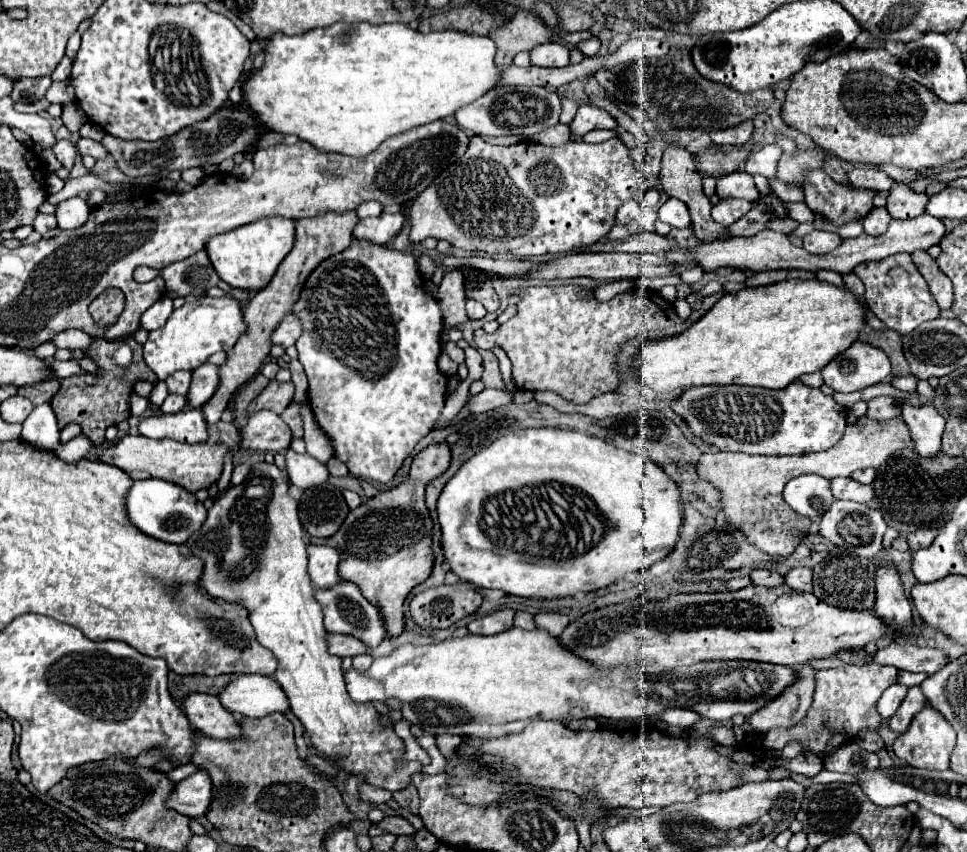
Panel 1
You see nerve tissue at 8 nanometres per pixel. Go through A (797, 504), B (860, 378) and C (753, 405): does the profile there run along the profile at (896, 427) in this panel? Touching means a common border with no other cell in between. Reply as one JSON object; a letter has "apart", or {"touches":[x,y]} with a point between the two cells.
{"A":{"touches":[786,501]},"B":"apart","C":{"touches":[786,454]}}

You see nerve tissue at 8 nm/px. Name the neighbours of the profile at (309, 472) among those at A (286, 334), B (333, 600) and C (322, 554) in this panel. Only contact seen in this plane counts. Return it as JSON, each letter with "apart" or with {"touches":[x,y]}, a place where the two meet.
{"A":"apart","B":"apart","C":"apart"}

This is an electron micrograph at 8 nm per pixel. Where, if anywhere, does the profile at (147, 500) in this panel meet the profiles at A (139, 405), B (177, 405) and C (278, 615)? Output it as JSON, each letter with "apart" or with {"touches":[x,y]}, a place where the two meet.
{"A":"apart","B":"apart","C":{"touches":[198,529]}}

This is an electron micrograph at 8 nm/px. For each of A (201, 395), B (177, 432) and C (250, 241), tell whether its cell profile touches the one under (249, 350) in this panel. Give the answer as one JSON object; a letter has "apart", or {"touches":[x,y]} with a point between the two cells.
{"A":{"touches":[215,391]},"B":{"touches":[204,415]},"C":{"touches":[283,259]}}

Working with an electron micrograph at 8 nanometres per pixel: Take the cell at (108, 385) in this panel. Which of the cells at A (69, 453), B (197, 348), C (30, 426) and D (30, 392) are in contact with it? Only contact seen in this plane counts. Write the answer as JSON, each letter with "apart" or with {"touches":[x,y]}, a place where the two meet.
{"A":{"touches":[88,438]},"B":{"touches":[147,365]},"C":{"touches":[54,415]},"D":{"touches":[57,391]}}

